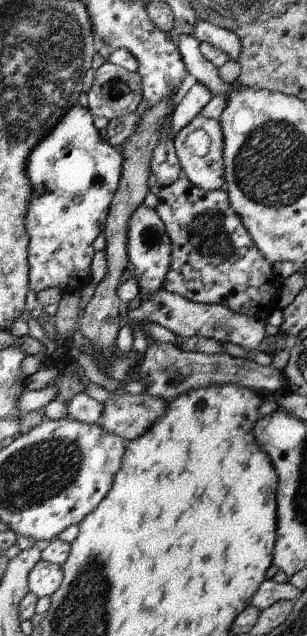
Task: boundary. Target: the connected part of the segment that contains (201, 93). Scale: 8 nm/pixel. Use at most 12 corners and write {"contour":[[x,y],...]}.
{"contour":[[196,82],[177,105],[170,132],[173,139],[213,97]]}

